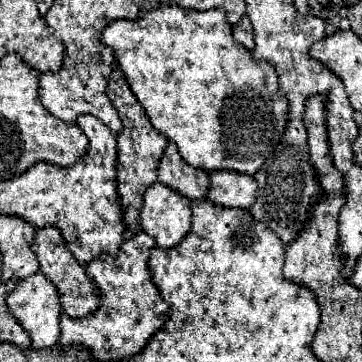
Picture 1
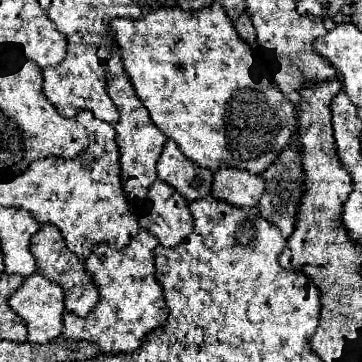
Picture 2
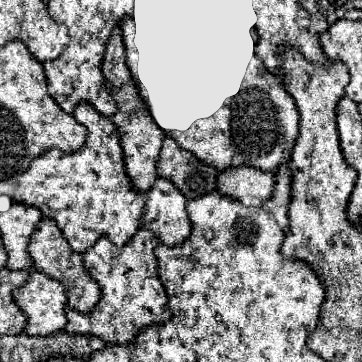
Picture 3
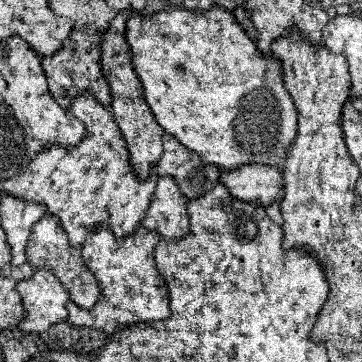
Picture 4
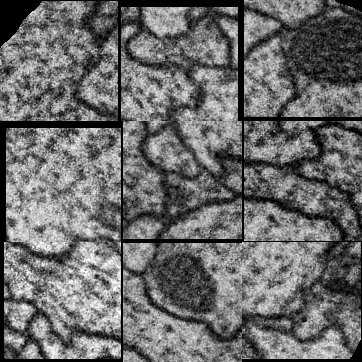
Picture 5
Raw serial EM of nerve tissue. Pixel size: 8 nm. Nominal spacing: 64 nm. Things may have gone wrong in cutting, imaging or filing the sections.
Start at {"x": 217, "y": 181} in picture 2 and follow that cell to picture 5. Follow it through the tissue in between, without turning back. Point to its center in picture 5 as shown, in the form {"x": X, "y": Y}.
{"x": 135, "y": 248}

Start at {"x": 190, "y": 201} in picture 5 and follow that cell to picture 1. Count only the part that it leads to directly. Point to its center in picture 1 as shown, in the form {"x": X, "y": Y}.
{"x": 174, "y": 173}

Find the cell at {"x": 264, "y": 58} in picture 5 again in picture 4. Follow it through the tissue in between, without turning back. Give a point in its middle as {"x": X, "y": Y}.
{"x": 89, "y": 186}

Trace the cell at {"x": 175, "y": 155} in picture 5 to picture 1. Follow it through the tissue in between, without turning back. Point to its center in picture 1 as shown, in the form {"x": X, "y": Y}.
{"x": 166, "y": 216}

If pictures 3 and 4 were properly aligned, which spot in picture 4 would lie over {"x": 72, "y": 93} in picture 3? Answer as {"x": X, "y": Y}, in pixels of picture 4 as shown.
{"x": 72, "y": 93}

